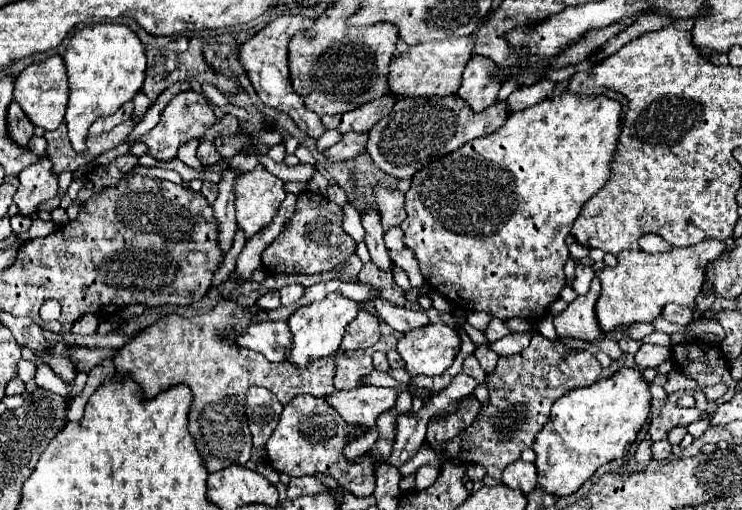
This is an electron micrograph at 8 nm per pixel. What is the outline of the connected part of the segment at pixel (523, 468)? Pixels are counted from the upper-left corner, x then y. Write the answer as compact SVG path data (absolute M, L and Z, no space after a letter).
M516 460L512 466L504 468L502 482L510 488L518 488L524 494L530 494L536 488L536 466L532 462Z

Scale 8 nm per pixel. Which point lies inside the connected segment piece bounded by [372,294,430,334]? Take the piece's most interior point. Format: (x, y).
(402, 319)

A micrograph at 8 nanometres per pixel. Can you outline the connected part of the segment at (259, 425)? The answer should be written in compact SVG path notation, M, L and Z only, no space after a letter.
M248 388L246 394L246 418L248 428L252 432L254 446L264 446L270 438L272 430L278 424L278 418L282 414L282 404L278 398L264 388Z

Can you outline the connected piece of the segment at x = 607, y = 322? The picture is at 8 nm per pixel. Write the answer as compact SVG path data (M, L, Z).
M704 240L696 246L688 248L674 248L672 252L664 254L646 254L638 252L624 252L618 256L616 268L604 268L598 272L602 280L602 294L596 302L596 320L602 332L618 332L624 334L624 326L634 326L638 322L652 322L662 314L662 308L668 302L686 304L694 308L694 298L698 296L702 282L706 278L706 268L710 262L724 254L726 246L718 240Z

